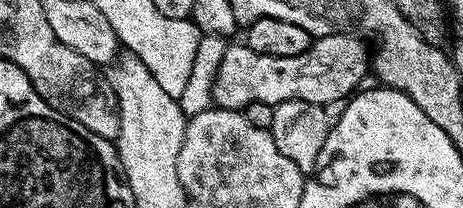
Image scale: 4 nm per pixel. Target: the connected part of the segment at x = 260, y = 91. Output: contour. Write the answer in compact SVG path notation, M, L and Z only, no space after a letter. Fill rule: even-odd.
M353 33L322 35L295 57L260 55L241 41L234 47L233 44L226 46L223 59L213 73L212 102L223 110L239 112L244 112L252 103L276 105L292 99L322 105L340 104L362 86L361 78L371 71L370 52L365 52L364 45L356 38L358 36Z

